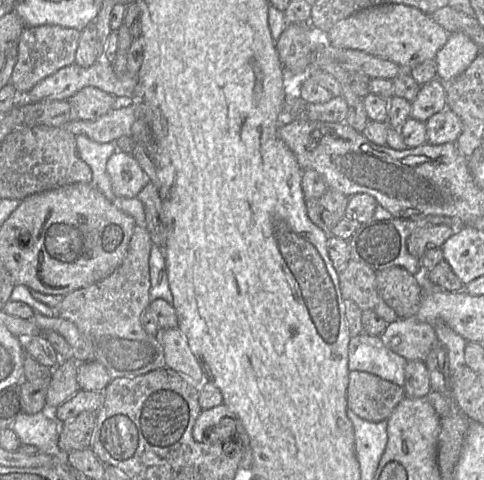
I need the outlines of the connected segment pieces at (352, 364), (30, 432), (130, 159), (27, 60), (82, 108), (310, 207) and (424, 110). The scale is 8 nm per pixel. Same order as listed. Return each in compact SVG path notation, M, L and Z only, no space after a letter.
M365 332L351 337L349 371L365 371L404 387L408 360L387 348L380 336Z
M42 411L35 414L22 414L16 418L11 428L22 445L33 445L40 453L55 454L62 426L48 419Z
M116 151L107 161L106 169L110 177L113 193L122 198L136 197L149 181L134 156Z
M57 25L25 27L18 40L17 61L10 78L10 83L18 94L27 93L44 78L73 64L80 35L78 30Z
M85 87L68 99L73 120L95 120L118 106L118 99L96 87Z
M327 189L319 198L306 199L308 217L329 232L344 217L349 198L337 190Z
M439 78L421 85L421 88L411 102L411 117L426 122L430 117L447 108L446 84Z

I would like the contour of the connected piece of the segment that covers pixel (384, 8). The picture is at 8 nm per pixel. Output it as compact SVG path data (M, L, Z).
M382 4L360 10L338 21L326 35L333 47L364 51L411 69L425 60L434 60L446 43L449 32L416 7Z

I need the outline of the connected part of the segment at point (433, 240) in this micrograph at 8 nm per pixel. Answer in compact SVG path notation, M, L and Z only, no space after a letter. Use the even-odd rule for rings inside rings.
M444 224L418 228L408 237L407 249L410 254L420 260L427 251L442 247L456 229Z

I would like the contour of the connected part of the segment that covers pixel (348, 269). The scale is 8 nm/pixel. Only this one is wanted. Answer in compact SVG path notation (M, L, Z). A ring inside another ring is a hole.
M350 259L339 273L341 293L362 310L372 310L388 324L400 317L380 297L376 288L376 271L370 266Z

